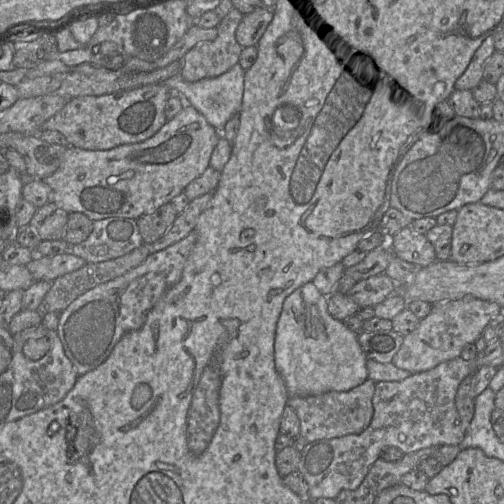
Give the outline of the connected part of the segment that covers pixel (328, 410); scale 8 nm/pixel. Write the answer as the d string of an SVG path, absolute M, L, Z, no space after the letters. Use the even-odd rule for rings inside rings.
M368 378L363 384L346 392L330 391L319 395L290 397L288 405L300 420L300 435L308 442L314 442L361 433L372 420L375 386L376 382Z

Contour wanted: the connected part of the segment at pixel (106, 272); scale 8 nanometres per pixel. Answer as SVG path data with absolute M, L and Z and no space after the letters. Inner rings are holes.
M143 243L131 252L112 260L86 263L78 270L56 278L36 311L41 316L49 312L60 313L88 290L140 265L150 255L147 245Z

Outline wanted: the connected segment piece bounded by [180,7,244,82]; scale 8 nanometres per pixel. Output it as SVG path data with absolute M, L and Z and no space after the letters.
M234 7L222 18L214 40L198 43L183 56L180 76L196 82L220 76L239 63L243 47L236 40L236 30L243 17Z

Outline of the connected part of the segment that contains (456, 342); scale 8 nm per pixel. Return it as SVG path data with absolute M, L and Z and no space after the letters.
M473 296L436 303L430 314L420 321L418 327L404 336L404 342L392 363L400 369L415 374L455 359L461 355L466 345L475 343L479 337L483 336L485 327L501 312L502 307L499 304Z

